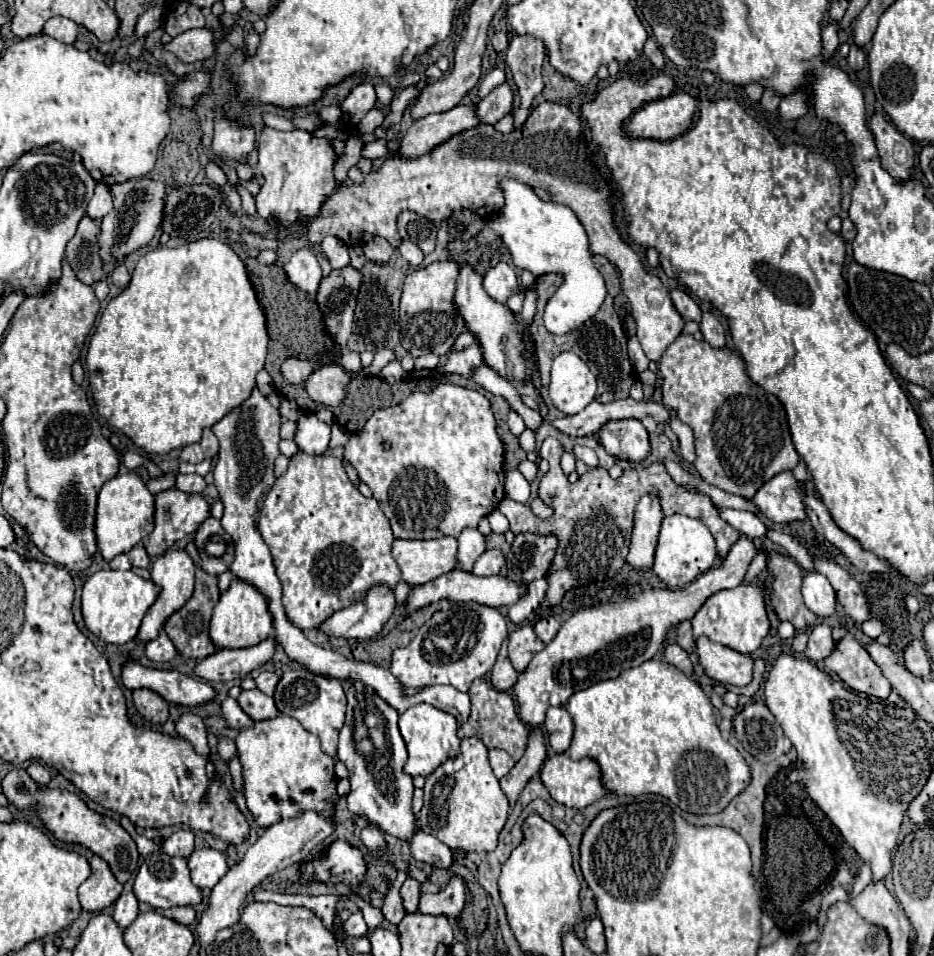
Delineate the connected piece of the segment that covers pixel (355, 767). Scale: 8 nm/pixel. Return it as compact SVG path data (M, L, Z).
M350 684L346 698L346 722L340 730L338 742L338 760L342 760L350 772L350 792L346 794L346 806L352 814L376 824L382 832L410 842L418 826L412 812L412 776L404 772L408 752L398 730L398 712L388 708L388 704L384 704L384 700L380 700L372 688L364 688L364 684Z

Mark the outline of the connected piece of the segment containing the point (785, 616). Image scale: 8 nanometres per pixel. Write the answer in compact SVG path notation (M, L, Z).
M770 554L768 570L774 576L772 582L772 606L780 620L788 620L794 628L810 630L816 626L818 616L810 612L802 600L802 570L794 564L794 560L784 558L782 554Z

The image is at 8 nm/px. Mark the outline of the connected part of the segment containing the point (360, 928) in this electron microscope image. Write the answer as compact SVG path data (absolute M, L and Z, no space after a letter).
M354 912L348 916L348 920L342 924L344 928L344 934L348 938L360 938L360 936L366 936L368 934L368 926L364 922L364 916L362 912Z

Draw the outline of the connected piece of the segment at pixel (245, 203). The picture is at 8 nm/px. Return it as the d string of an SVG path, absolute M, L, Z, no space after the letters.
M236 186L236 190L242 196L242 208L248 216L256 216L256 204L254 204L254 196L244 188L244 186Z

